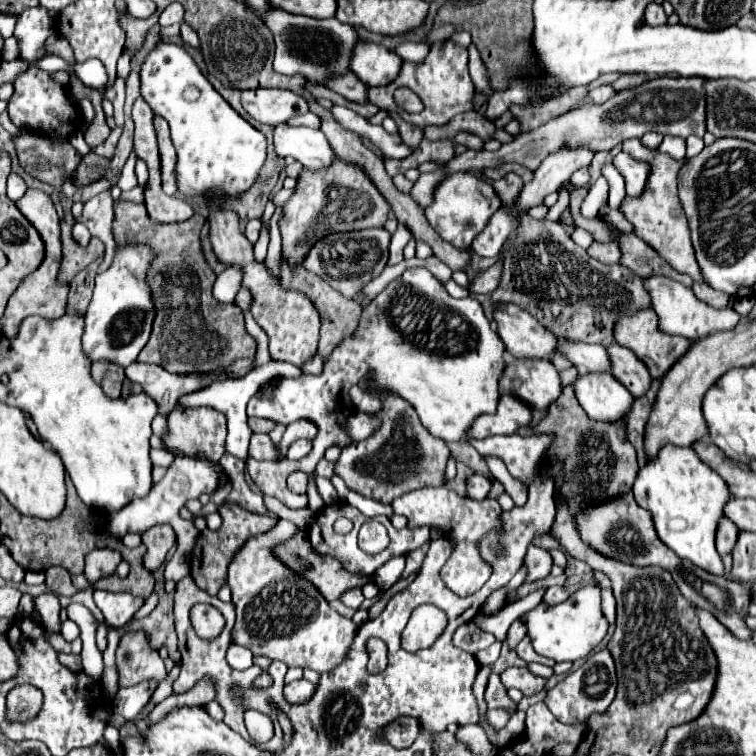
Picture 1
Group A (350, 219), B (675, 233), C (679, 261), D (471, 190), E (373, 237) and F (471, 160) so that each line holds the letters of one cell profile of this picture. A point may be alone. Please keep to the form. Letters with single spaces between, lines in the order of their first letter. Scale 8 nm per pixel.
A
B C
D
E
F

